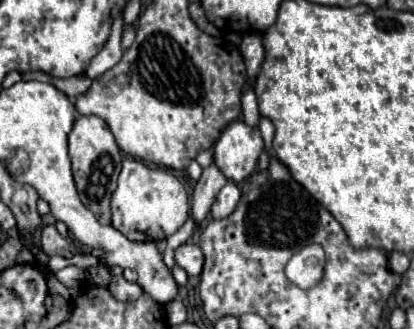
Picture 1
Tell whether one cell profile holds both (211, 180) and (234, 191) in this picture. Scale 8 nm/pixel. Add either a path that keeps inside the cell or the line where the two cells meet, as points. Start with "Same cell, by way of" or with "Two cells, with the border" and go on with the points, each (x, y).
Two cells, with the border (210, 218), (209, 213), (213, 201), (216, 199), (217, 193), (231, 181)

